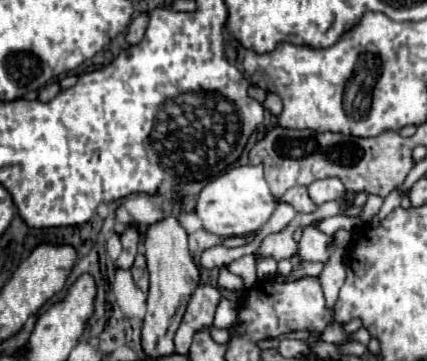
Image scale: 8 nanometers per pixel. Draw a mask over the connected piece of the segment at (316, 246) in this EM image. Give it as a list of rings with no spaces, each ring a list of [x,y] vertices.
[[[303,227],[301,241],[297,245],[297,257],[301,261],[325,261],[329,257],[329,251],[333,249],[331,235],[321,233],[315,227]]]

